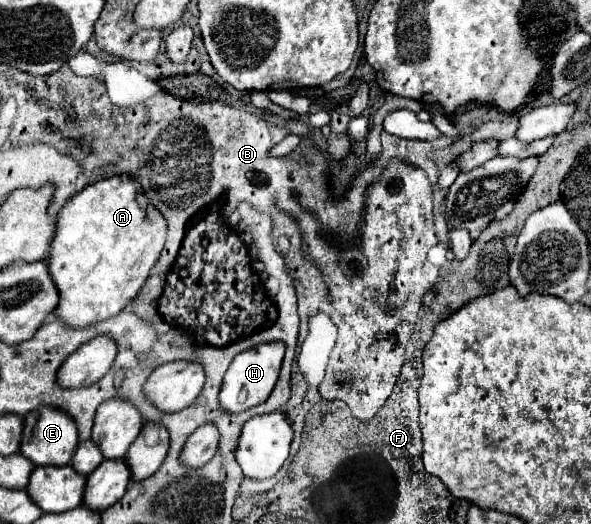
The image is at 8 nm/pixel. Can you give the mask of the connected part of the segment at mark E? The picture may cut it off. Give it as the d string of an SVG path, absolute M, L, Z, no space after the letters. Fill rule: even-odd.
M40 408L24 418L24 432L18 454L28 458L34 466L66 466L78 446L78 430L72 418L54 408Z

